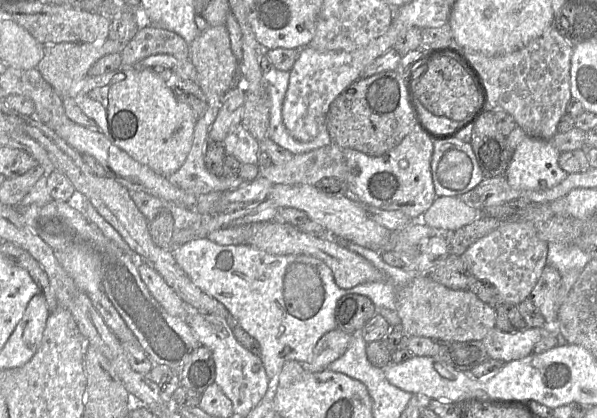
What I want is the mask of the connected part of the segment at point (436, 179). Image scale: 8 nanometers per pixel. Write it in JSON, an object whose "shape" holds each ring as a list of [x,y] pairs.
{"shape":[[[457,138],[434,141],[431,172],[436,196],[461,196],[484,179],[472,146]]]}

